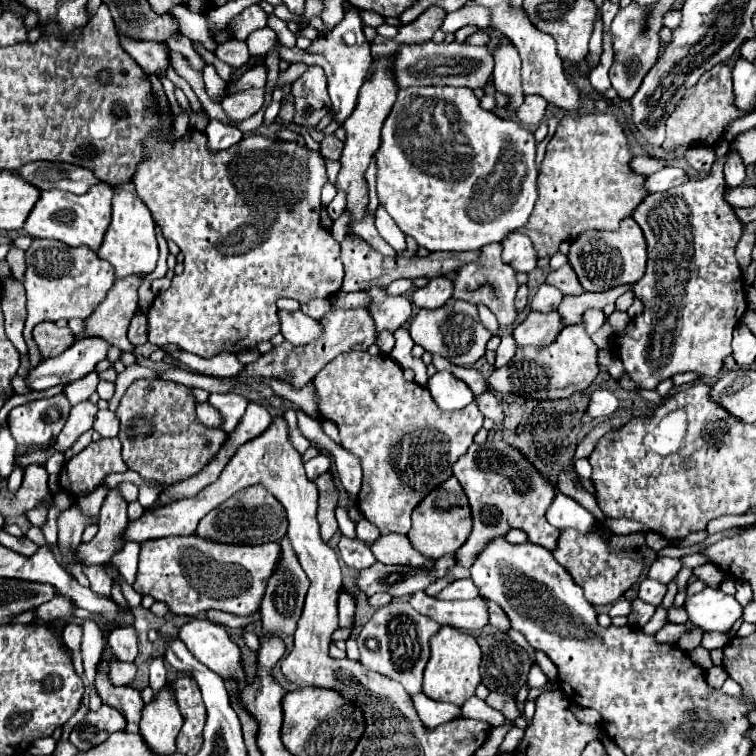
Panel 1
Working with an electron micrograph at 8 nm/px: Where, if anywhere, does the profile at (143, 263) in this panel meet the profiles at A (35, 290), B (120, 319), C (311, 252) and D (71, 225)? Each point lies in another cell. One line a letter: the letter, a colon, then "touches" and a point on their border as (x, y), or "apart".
A: touches (107, 264)
B: touches (131, 275)
C: touches (143, 202)
D: touches (110, 220)

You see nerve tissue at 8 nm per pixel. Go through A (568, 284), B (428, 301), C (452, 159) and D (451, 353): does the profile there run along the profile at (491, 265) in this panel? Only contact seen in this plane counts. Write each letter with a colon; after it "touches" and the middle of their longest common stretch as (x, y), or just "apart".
A: apart
B: touches (453, 289)
C: touches (491, 243)
D: touches (464, 300)

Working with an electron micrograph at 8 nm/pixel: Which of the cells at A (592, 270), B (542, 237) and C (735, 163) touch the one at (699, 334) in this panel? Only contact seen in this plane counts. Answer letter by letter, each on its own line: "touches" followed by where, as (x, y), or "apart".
A: touches (645, 244)
B: touches (639, 203)
C: touches (723, 173)

